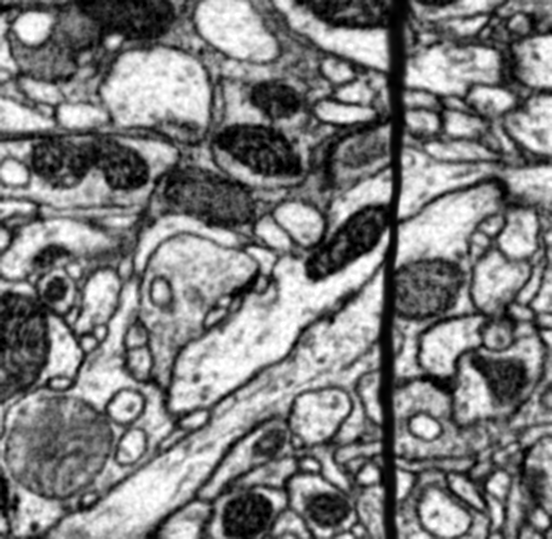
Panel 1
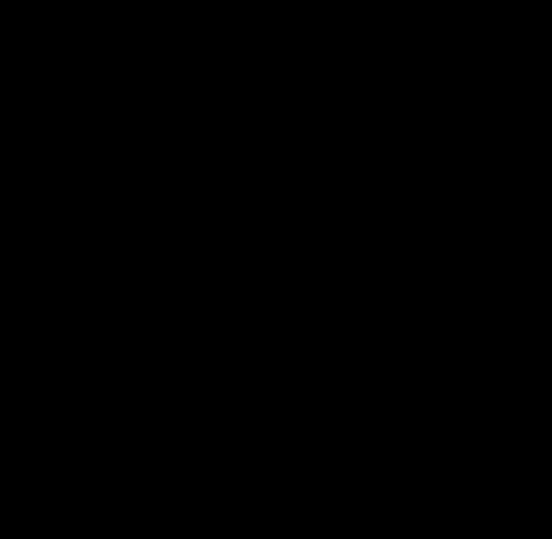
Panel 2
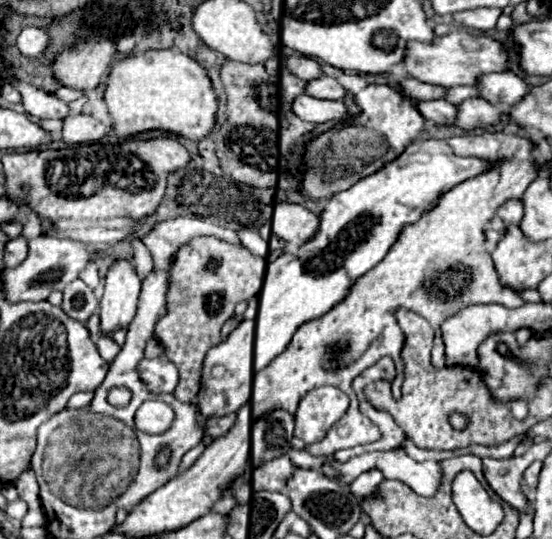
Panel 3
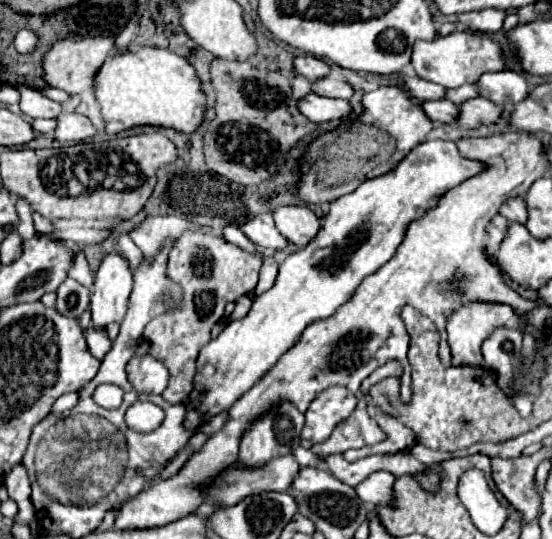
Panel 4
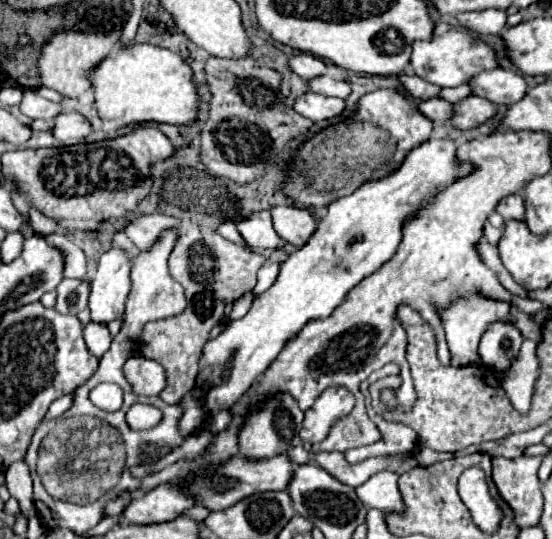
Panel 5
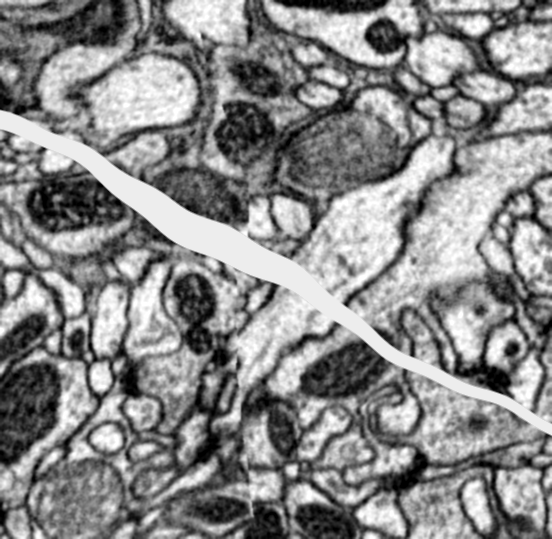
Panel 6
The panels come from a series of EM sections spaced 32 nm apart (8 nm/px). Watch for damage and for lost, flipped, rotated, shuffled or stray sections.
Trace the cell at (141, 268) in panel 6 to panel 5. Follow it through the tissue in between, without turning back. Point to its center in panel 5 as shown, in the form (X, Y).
(144, 233)

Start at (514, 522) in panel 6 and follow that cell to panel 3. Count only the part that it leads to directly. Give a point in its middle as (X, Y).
(504, 477)

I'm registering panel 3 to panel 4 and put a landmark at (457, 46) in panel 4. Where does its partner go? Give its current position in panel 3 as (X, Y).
(450, 46)

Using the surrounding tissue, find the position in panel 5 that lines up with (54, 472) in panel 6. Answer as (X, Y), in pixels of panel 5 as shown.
(55, 425)

